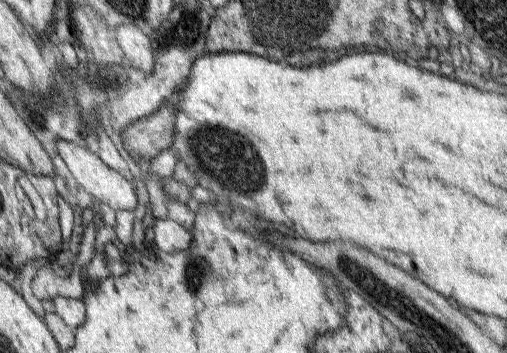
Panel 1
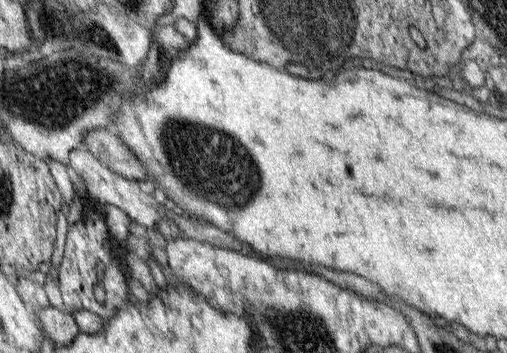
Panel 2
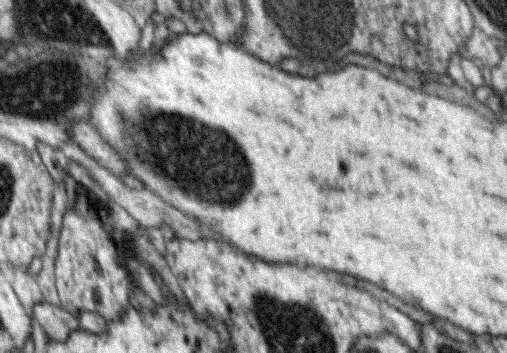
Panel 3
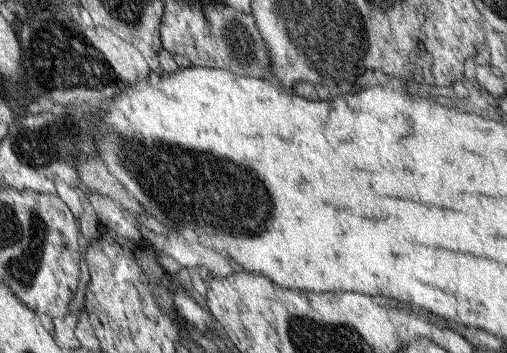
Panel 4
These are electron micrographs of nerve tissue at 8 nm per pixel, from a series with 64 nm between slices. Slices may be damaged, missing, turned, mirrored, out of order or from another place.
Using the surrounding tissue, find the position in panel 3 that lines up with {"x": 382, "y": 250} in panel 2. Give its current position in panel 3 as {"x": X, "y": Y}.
{"x": 374, "y": 242}

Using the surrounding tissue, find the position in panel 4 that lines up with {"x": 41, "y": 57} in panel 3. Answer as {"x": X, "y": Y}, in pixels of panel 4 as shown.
{"x": 54, "y": 101}

